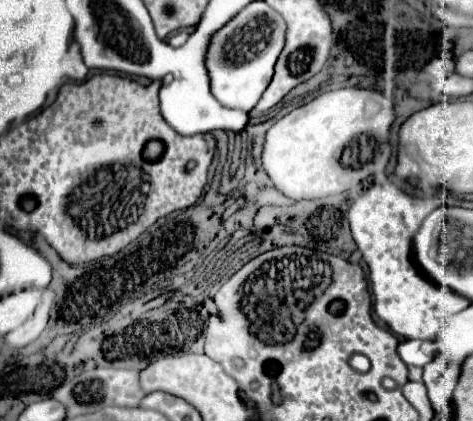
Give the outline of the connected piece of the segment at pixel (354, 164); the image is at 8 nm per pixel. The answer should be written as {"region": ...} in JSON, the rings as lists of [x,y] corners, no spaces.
{"region":[[[341,88],[325,92],[315,100],[295,108],[267,130],[261,152],[263,170],[273,182],[273,186],[291,200],[311,200],[341,194],[357,186],[363,178],[387,166],[391,156],[389,126],[393,118],[393,102],[379,92],[361,88]]]}

